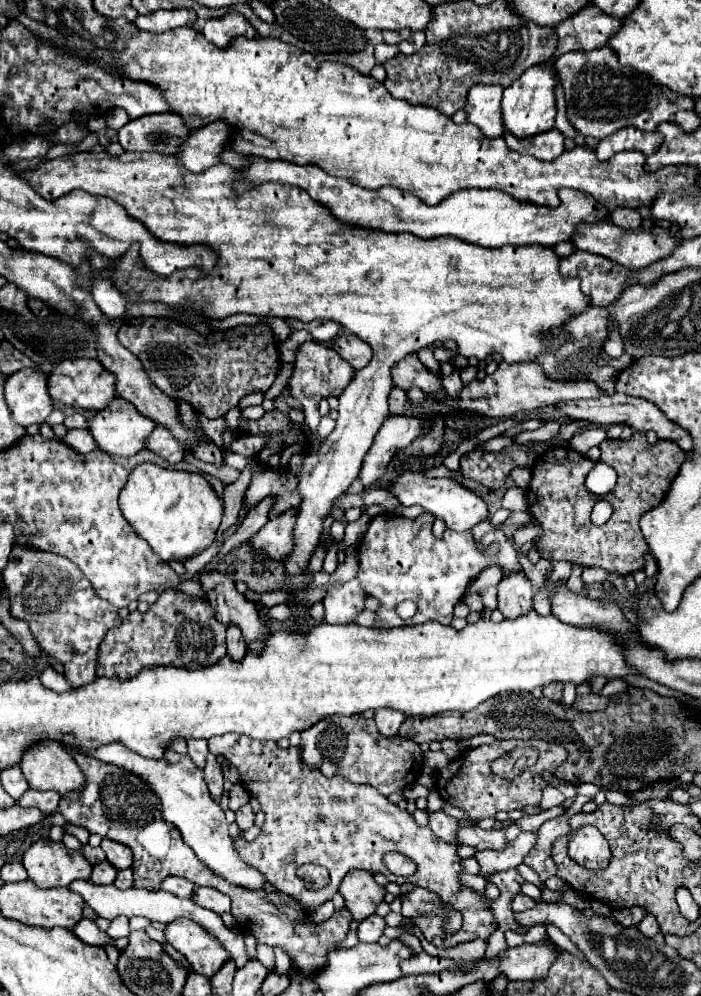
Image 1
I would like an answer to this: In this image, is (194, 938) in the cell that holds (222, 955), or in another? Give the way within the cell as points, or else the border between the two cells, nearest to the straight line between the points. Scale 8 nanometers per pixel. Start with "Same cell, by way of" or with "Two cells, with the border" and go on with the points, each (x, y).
Same cell, by way of (206, 941)

